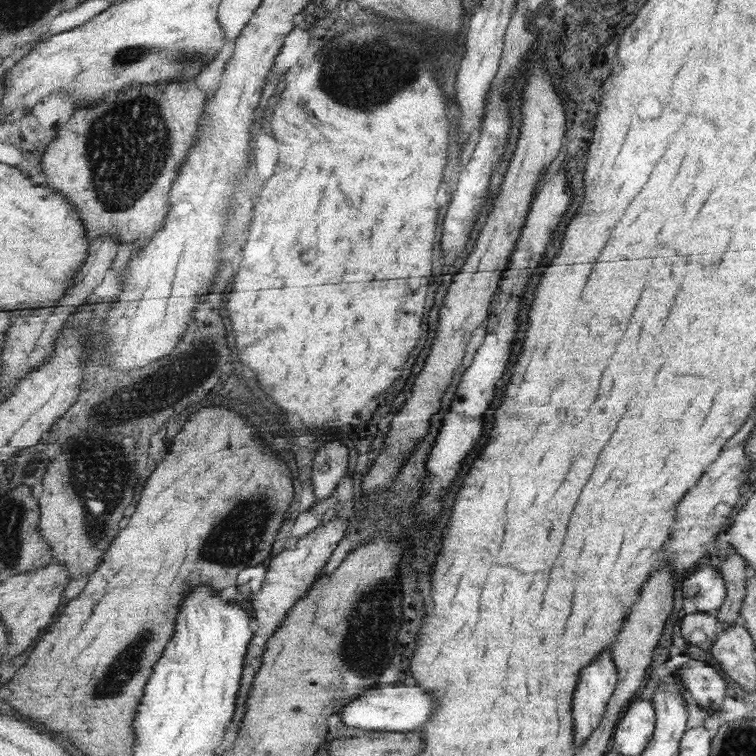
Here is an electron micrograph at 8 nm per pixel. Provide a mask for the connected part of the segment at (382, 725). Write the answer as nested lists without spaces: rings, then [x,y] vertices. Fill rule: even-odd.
[[[380,683],[374,691],[357,695],[337,714],[349,728],[391,732],[417,731],[431,718],[431,694],[427,690],[421,690],[421,686]]]

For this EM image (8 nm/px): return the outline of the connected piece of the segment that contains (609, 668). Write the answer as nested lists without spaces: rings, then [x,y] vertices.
[[[609,652],[599,655],[599,658],[581,670],[579,684],[573,696],[573,721],[575,721],[575,750],[579,750],[585,741],[591,737],[593,731],[599,728],[601,721],[604,720],[604,714],[607,712],[609,700],[613,696],[619,682],[619,671],[617,663],[613,661],[613,655]]]

